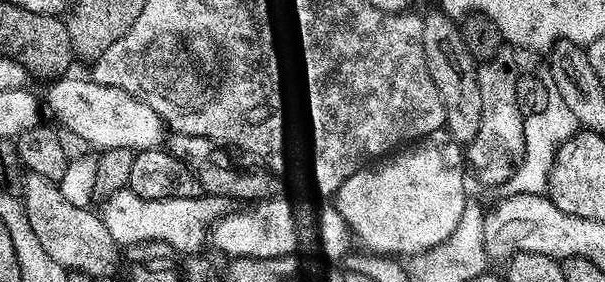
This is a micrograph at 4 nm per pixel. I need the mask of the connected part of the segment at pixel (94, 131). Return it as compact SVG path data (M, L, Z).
M62 76L51 83L48 106L61 127L77 132L91 147L127 152L155 150L163 145L166 126L163 117L145 104L139 104L124 90L101 87L93 79Z

